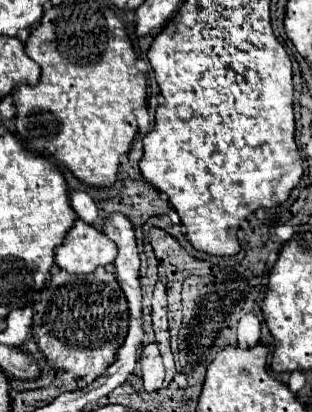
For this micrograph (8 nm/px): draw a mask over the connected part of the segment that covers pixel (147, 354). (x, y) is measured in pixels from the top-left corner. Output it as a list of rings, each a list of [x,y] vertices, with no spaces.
[[[150,343],[140,353],[140,369],[142,369],[142,381],[146,391],[158,391],[164,385],[164,365],[162,357],[158,353],[156,343]]]

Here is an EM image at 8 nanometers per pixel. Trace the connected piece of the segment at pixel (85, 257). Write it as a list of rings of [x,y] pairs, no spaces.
[[[76,219],[56,251],[56,263],[68,273],[90,273],[96,267],[112,265],[116,245],[100,229]]]

